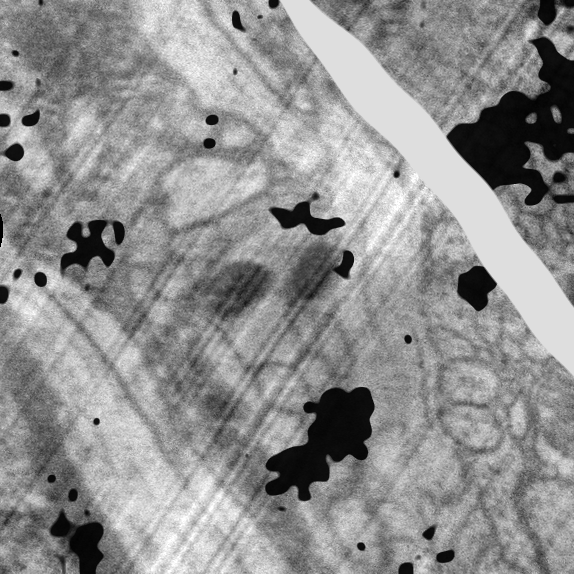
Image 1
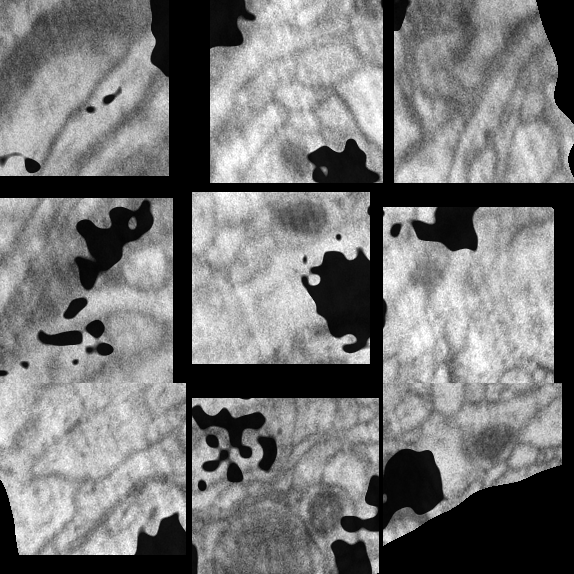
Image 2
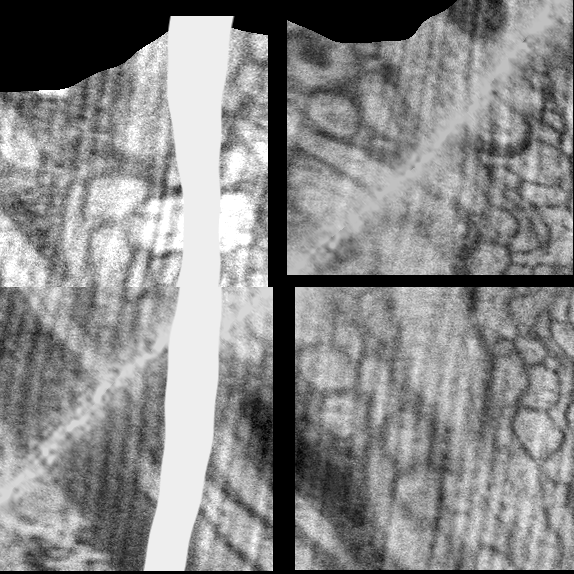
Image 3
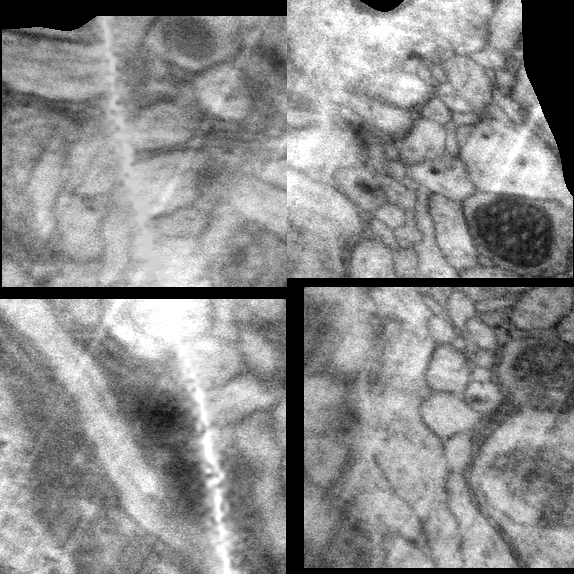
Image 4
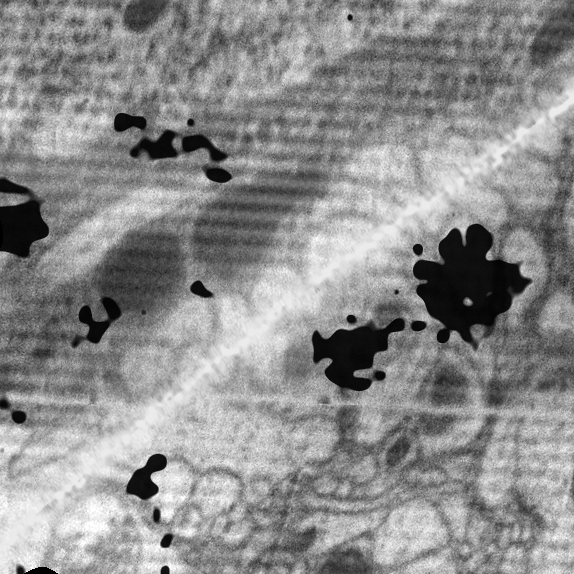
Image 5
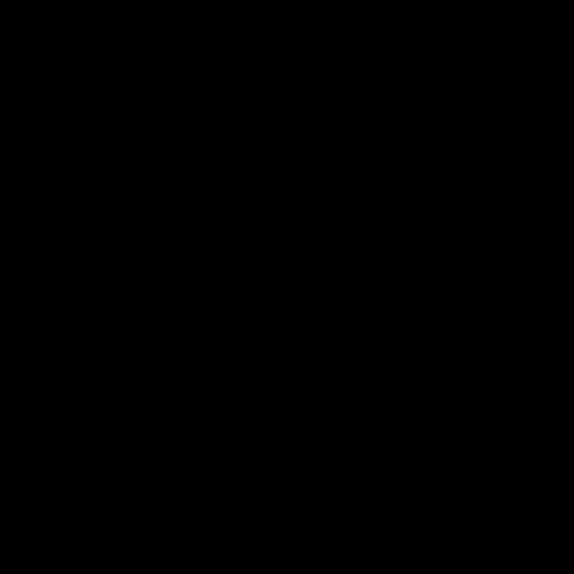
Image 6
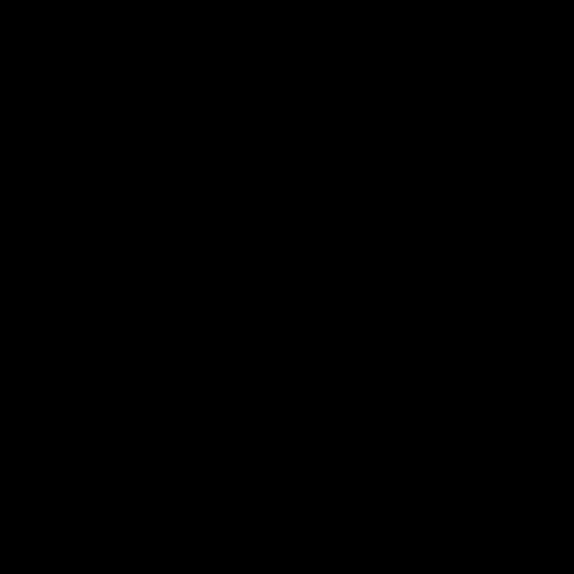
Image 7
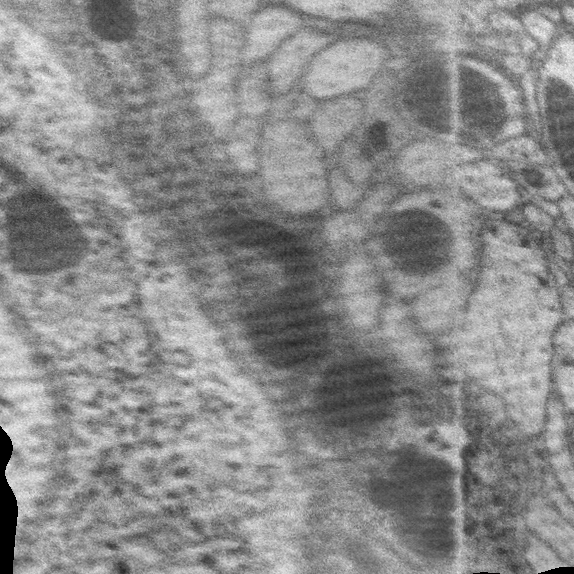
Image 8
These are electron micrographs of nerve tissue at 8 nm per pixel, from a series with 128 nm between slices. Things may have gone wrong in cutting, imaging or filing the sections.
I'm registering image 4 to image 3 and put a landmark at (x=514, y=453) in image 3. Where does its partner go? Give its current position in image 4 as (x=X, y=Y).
(x=412, y=432)

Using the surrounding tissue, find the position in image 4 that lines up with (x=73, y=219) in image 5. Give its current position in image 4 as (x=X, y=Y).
(x=176, y=573)

